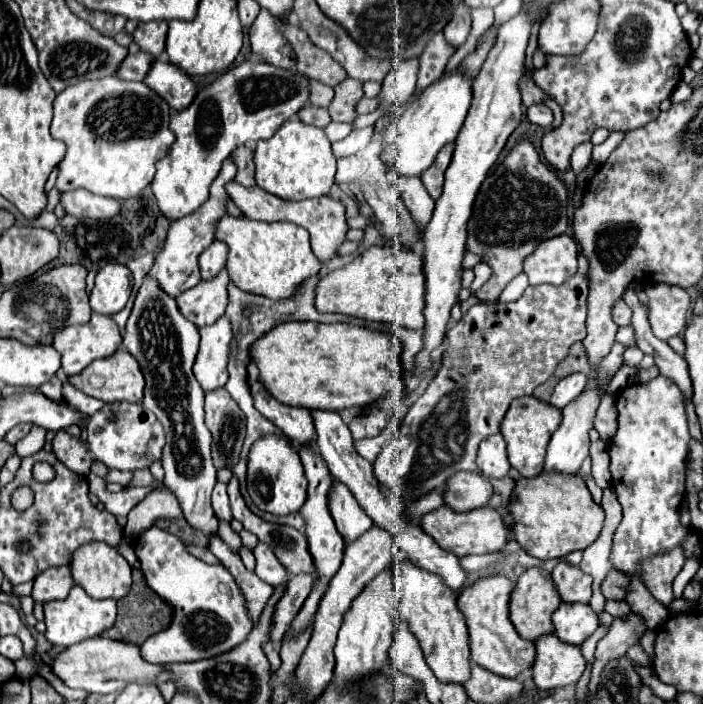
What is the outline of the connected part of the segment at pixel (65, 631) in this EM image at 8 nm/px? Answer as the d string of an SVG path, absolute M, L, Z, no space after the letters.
M75 584L65 600L45 604L45 624L47 624L45 638L55 646L69 648L77 642L95 638L101 632L109 630L115 624L115 616L117 616L115 600L93 600L91 596L87 596L87 592L81 586Z

